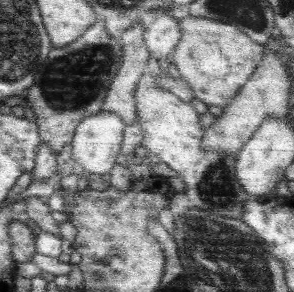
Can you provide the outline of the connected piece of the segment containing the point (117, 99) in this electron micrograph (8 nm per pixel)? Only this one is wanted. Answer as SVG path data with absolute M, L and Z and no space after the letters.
M137 23L118 36L124 46L124 62L104 100L103 110L119 114L126 126L135 123L134 90L140 78L147 73L147 62L151 56L143 40L146 26L147 24Z

